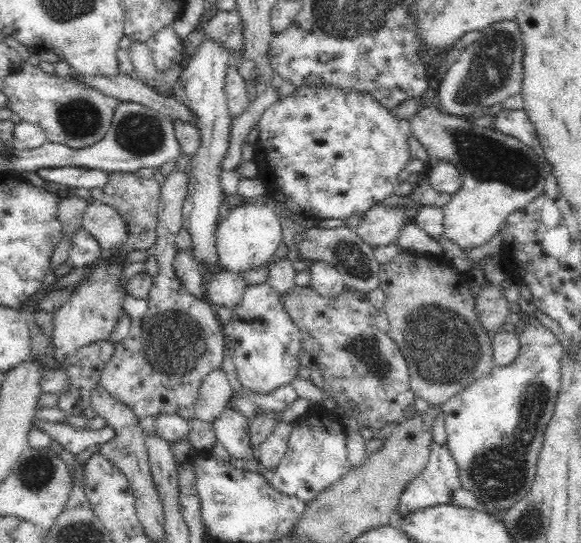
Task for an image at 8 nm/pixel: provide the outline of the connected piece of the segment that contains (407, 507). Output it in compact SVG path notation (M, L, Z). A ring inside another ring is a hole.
M431 440L431 452L429 452L429 460L427 466L423 468L423 472L419 472L417 476L403 490L397 506L397 513L400 516L406 515L409 511L416 511L431 505L450 503L450 494L462 484L459 482L459 471L457 463L452 459L446 444L438 445Z

